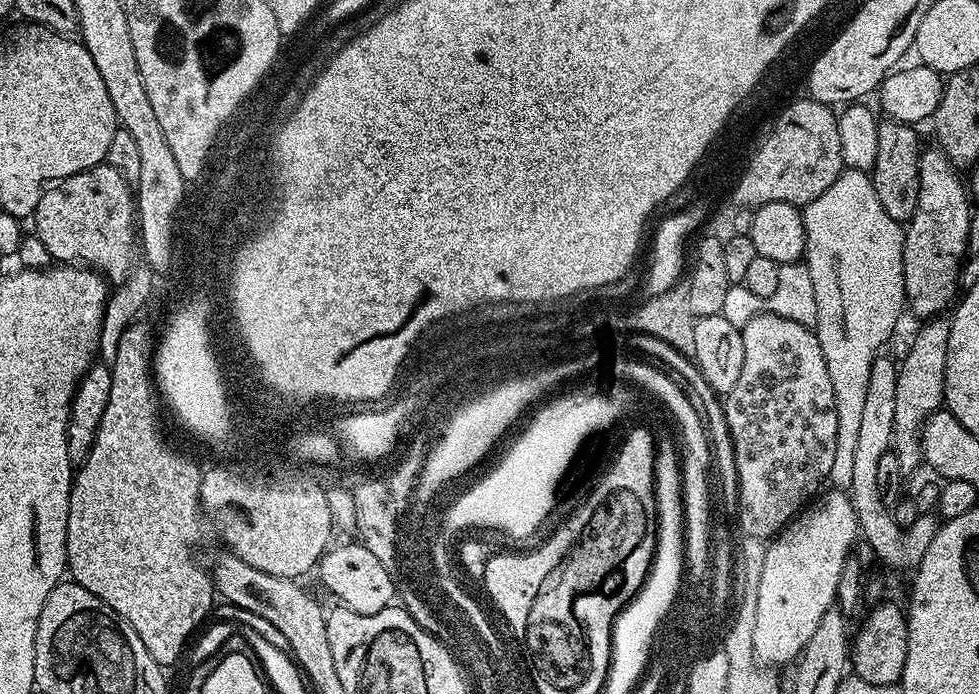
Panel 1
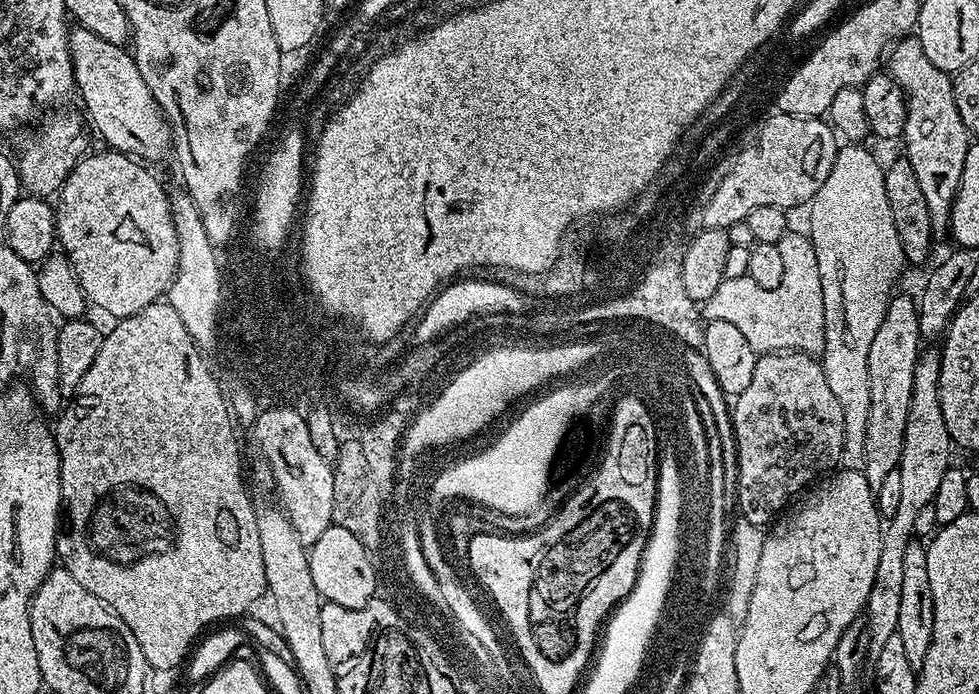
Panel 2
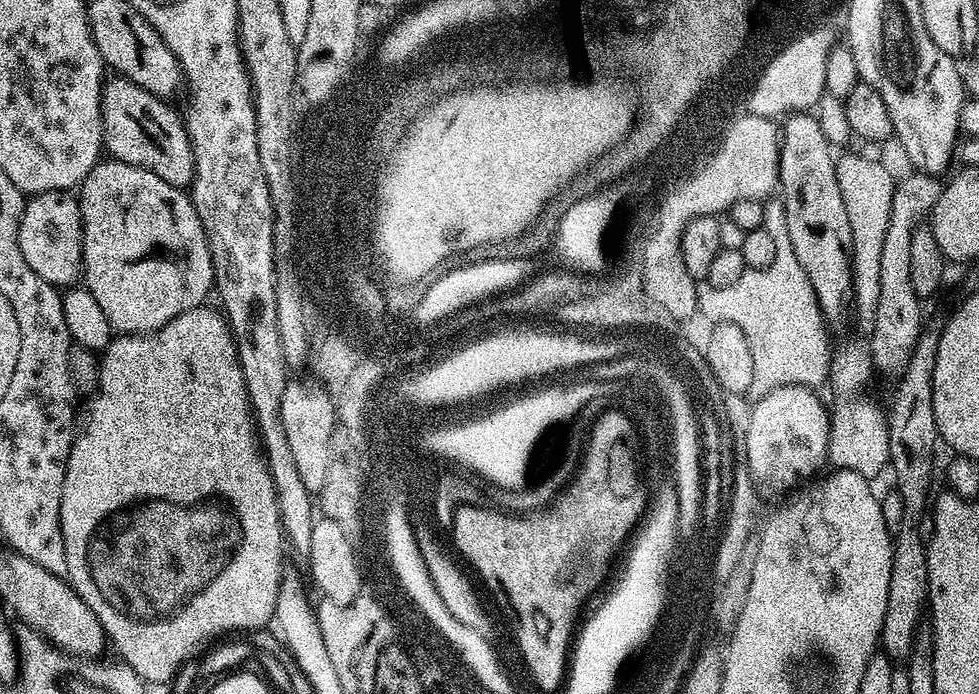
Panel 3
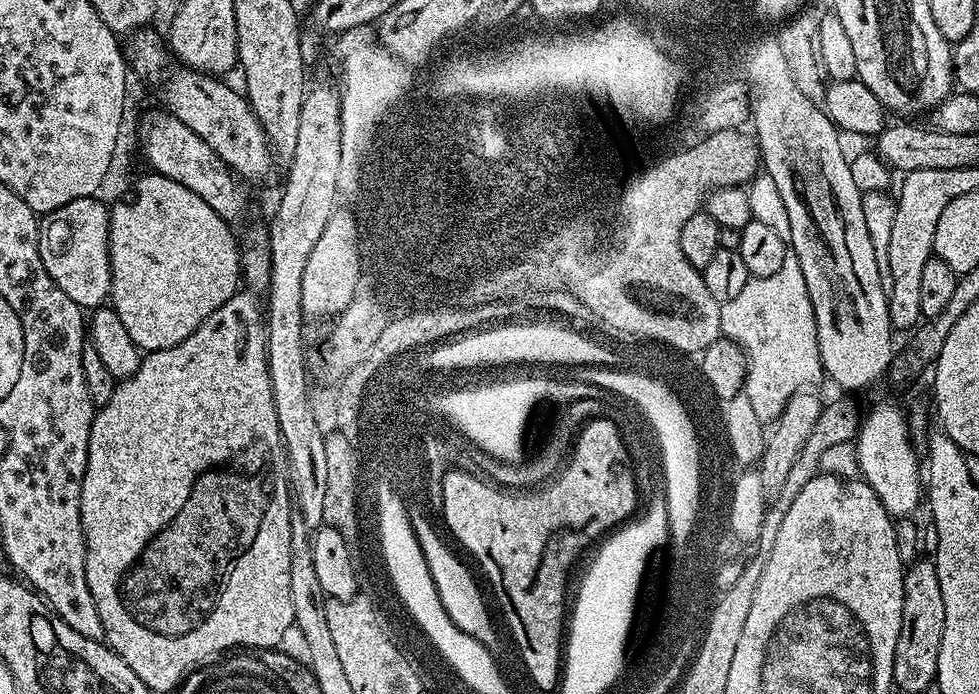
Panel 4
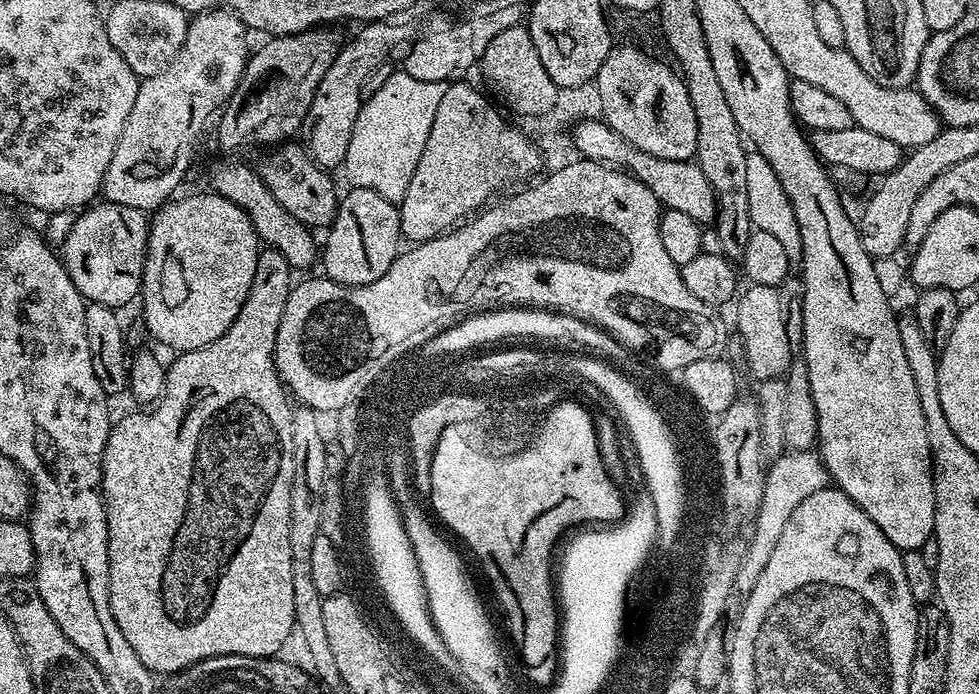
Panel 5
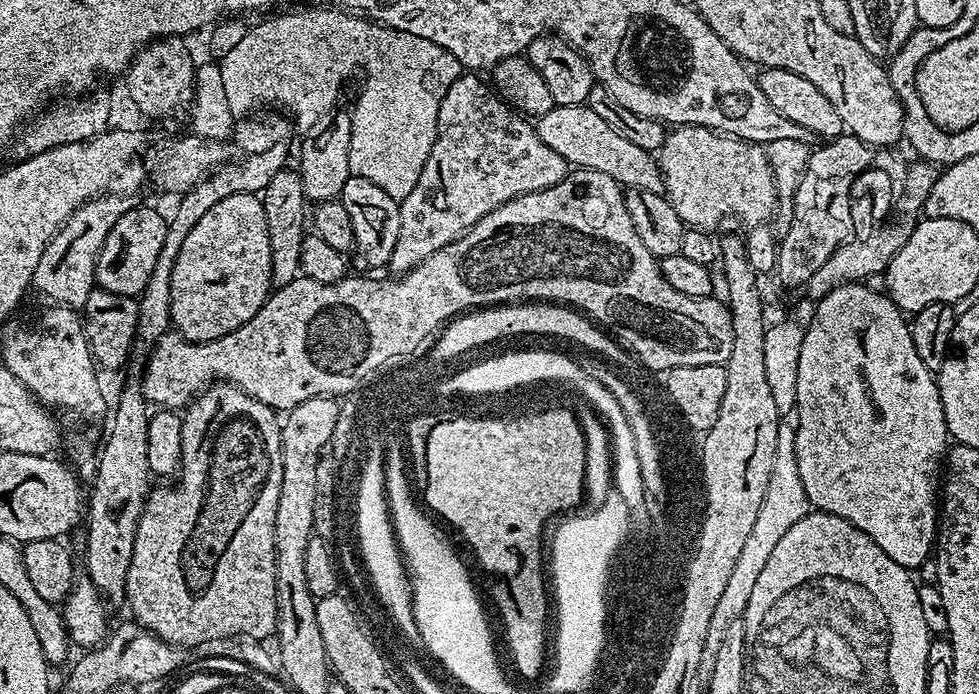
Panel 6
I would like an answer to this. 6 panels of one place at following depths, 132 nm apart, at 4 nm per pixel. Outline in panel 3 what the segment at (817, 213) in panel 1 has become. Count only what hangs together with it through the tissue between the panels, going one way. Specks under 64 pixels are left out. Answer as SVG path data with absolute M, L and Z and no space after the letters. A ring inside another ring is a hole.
M844 156L836 160L838 190L842 190L842 202L846 204L846 218L850 220L852 235L852 300L854 312L864 322L876 317L878 310L878 273L882 267L882 241L886 238L886 226L890 222L890 206L896 184L892 176L880 164L864 156ZM867 343L844 344L840 349L835 349L830 373L833 405L830 412L832 429L828 435L828 458L833 469L853 472L865 478L873 478L890 464L890 434L885 409L863 396L864 387L871 376L874 376L874 369Z

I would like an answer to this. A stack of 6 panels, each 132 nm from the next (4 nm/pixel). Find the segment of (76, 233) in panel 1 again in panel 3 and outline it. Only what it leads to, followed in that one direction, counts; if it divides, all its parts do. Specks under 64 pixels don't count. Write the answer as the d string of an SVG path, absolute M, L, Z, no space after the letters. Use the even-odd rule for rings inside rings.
M104 158L92 167L90 174L86 174L84 183L78 189L78 199L80 201L80 213L82 214L82 250L84 251L82 284L83 287L90 290L90 294L94 294L98 306L102 306L106 318L110 318L112 327L117 333L143 334L145 332L156 332L174 318L178 318L178 314L182 314L191 308L201 307L207 301L204 299L211 292L213 295L216 283L216 267L212 261L212 251L208 245L208 236L204 233L202 222L192 205L191 195L185 189L170 186L170 182L158 178L158 174L150 174L150 170L146 170L142 166L127 164L115 158Z

